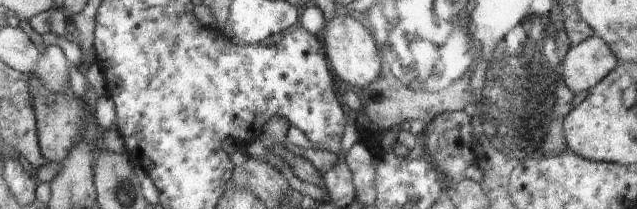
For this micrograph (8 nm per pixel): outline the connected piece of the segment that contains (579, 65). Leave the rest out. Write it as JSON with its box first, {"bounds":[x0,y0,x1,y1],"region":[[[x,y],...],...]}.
{"bounds":[564,35,617,93],"region":[[[594,35],[570,47],[564,59],[566,85],[574,93],[596,87],[617,67],[617,56],[602,38]]]}

